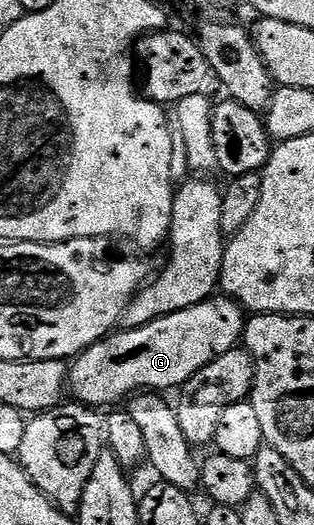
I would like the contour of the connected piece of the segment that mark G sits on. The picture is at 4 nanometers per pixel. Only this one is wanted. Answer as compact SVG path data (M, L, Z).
M229 298L216 299L176 310L139 329L115 331L80 353L68 368L68 388L71 393L74 391L73 399L102 410L139 390L181 389L208 362L239 347L243 339L248 316L242 305Z

